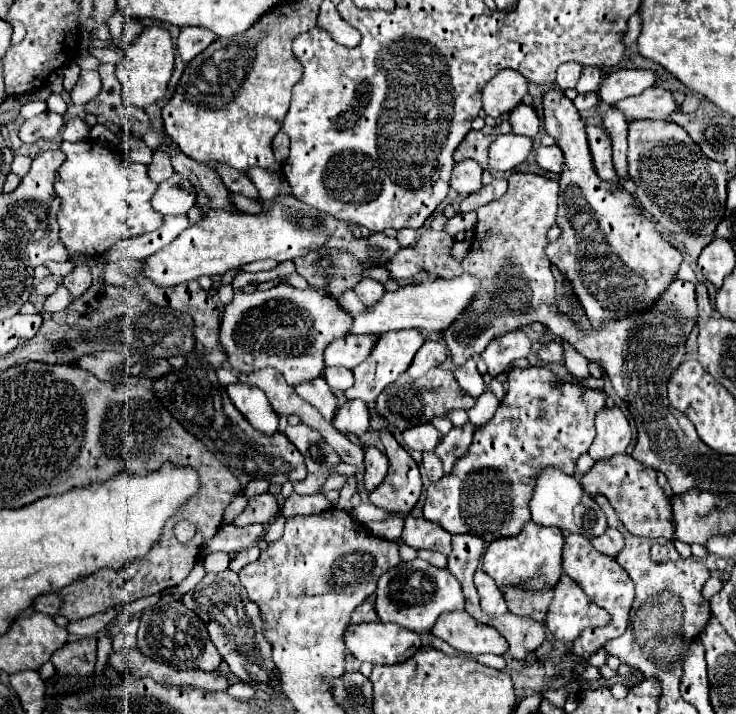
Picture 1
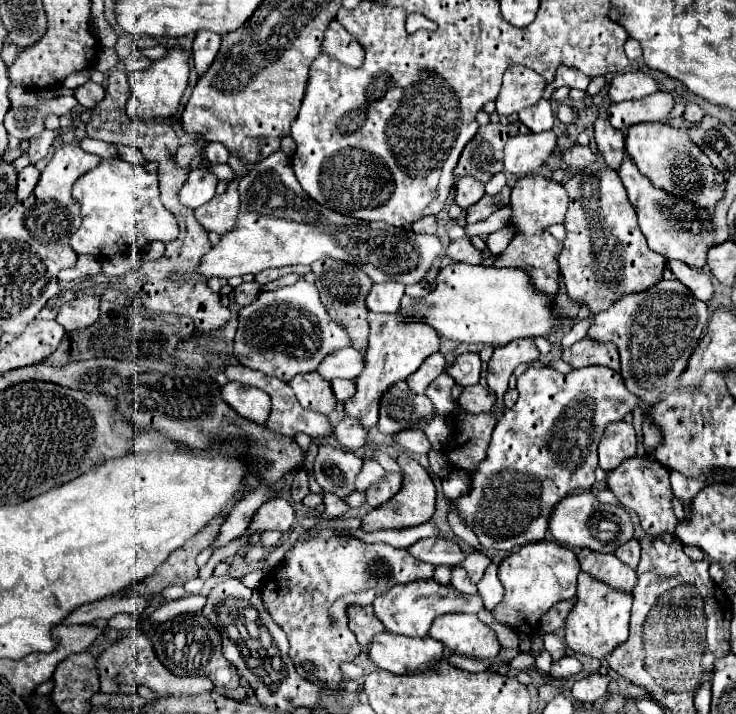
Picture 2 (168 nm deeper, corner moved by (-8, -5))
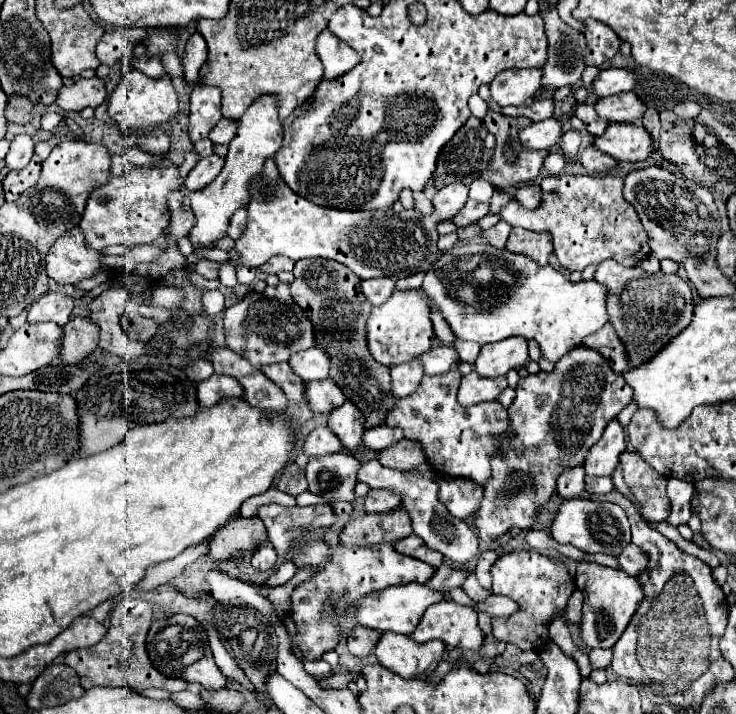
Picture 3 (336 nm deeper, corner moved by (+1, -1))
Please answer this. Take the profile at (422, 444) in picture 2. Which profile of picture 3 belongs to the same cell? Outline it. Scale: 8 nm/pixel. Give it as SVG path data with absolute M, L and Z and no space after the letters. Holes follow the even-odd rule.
M377 425L373 429L367 429L363 435L363 441L369 449L381 451L393 443L397 443L399 439L403 439L403 431L399 431L399 427L389 427L389 425Z

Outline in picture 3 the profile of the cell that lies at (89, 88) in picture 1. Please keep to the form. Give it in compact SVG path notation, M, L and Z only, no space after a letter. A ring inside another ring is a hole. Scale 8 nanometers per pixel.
M93 77L93 79L77 79L71 87L61 87L55 103L65 111L81 111L85 107L101 105L105 97L107 97L105 83Z

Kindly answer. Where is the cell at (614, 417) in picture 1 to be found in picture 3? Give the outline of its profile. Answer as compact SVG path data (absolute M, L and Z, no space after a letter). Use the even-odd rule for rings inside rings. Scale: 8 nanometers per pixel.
M617 419L607 423L603 437L587 451L585 473L587 475L611 475L619 455L625 451L625 431Z

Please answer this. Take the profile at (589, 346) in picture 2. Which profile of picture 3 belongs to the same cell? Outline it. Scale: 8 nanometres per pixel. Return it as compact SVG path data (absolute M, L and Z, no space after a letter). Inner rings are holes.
M609 323L607 327L601 327L599 331L595 331L595 335L589 335L587 339L583 339L583 347L591 347L599 351L603 359L607 359L609 367L615 369L617 373L623 373L627 369L627 357L623 355L625 347Z

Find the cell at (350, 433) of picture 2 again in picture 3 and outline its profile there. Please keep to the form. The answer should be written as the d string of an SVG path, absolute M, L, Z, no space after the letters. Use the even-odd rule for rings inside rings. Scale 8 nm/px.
M317 427L315 431L311 431L303 445L303 453L307 457L331 455L331 453L337 453L339 449L341 449L339 437L329 427Z

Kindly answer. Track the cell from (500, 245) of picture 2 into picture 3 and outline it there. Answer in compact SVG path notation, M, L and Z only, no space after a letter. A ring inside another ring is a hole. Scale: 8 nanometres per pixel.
M549 175L541 181L543 201L537 209L529 211L513 199L501 209L499 215L511 227L523 227L529 231L549 231L553 235L555 257L567 271L583 271L587 265L599 265L605 259L615 259L623 267L635 267L639 261L649 257L649 243L635 209L623 199L621 189L623 179L615 175Z

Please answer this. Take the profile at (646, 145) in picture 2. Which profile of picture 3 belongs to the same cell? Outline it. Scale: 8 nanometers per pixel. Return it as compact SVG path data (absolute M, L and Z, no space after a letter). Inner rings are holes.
M611 123L601 137L593 139L593 145L627 163L645 161L655 153L653 139L641 123Z

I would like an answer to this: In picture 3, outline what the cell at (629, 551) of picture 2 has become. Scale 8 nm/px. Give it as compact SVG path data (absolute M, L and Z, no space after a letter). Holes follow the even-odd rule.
M629 543L625 549L623 549L623 553L621 555L617 555L617 561L619 561L619 565L621 565L621 569L627 573L627 575L639 575L643 569L645 569L645 565L647 565L647 555L639 549L639 547L635 547L633 543Z

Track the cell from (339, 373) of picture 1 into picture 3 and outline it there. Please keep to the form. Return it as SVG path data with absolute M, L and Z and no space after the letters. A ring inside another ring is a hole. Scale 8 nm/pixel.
M319 379L319 381L307 383L305 399L313 413L327 415L329 411L333 411L335 407L339 407L345 401L345 395L343 395L341 387L335 385L333 379Z

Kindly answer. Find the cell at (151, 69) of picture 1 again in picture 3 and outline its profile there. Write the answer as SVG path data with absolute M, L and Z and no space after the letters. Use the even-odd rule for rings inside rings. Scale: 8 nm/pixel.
M135 69L123 75L121 83L109 97L109 115L121 125L125 133L135 133L145 127L159 127L177 115L177 93L173 89L171 77L165 73L159 79L147 77Z

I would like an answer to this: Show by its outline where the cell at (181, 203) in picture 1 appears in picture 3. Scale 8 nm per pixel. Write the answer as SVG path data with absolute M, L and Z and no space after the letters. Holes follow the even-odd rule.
M209 155L205 159L201 159L187 175L187 181L183 183L185 189L189 191L201 191L203 187L207 187L207 183L211 183L219 171L223 169L223 159L217 157L217 155Z

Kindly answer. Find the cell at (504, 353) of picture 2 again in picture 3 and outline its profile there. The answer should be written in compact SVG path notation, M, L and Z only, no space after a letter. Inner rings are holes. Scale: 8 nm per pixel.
M515 336L503 339L503 343L489 343L481 347L481 353L475 361L475 371L483 377L499 377L509 369L519 369L527 365L527 341Z

